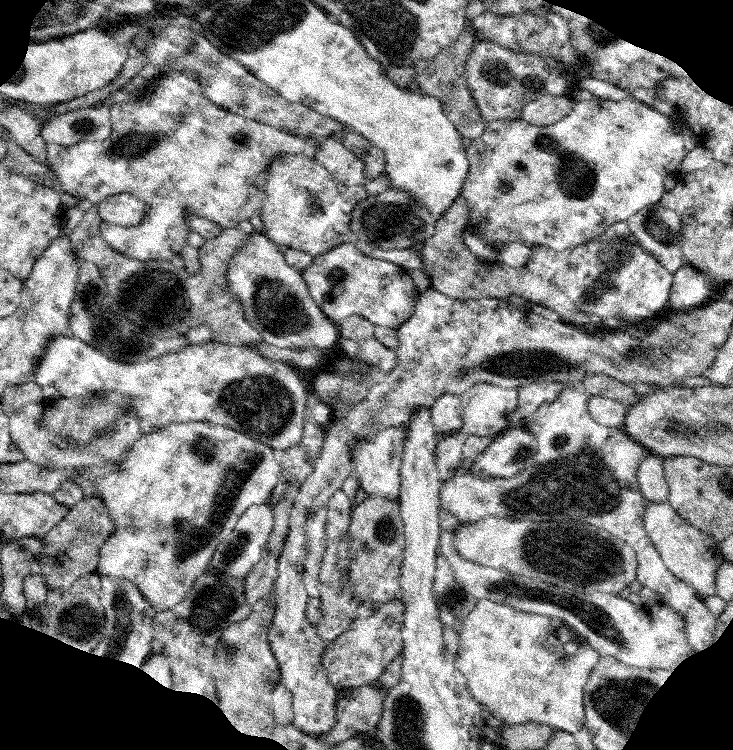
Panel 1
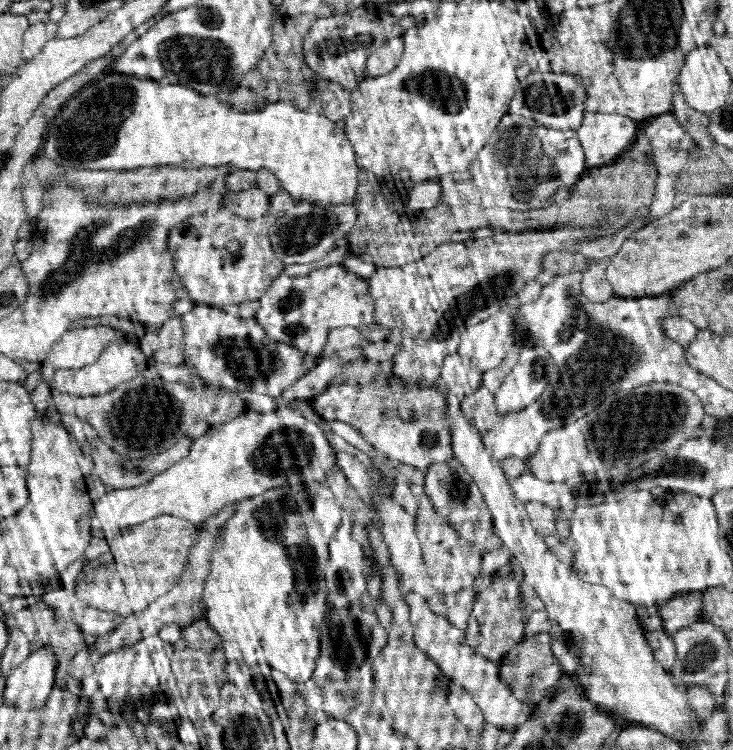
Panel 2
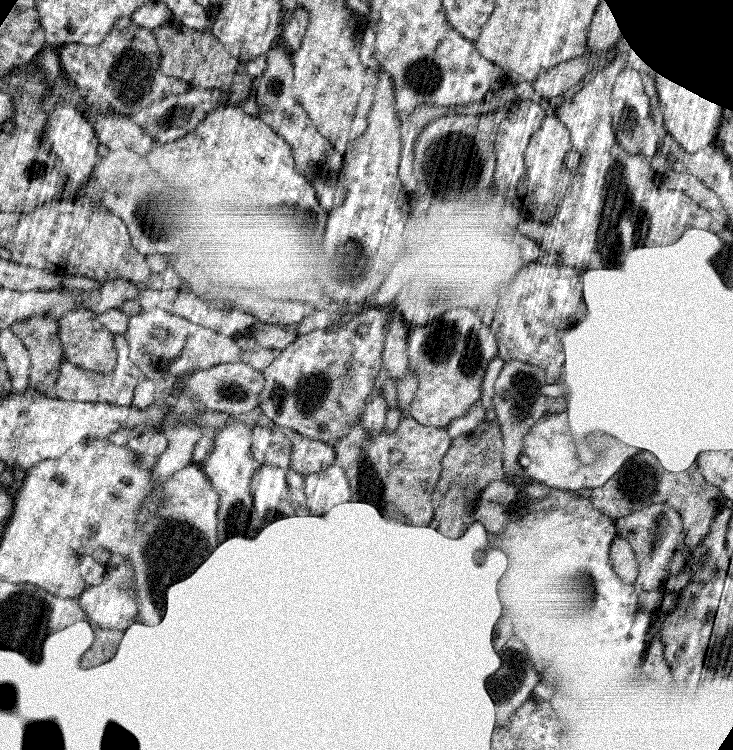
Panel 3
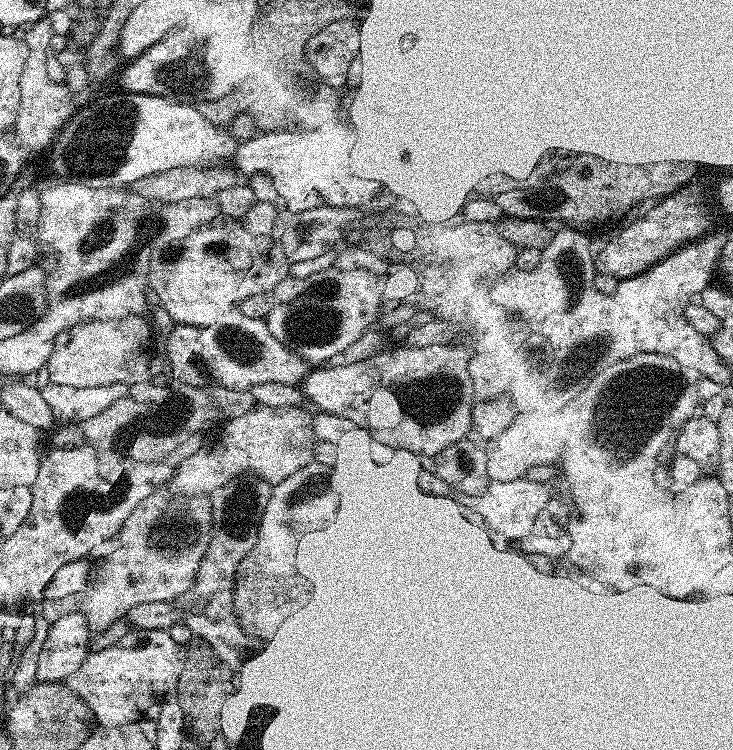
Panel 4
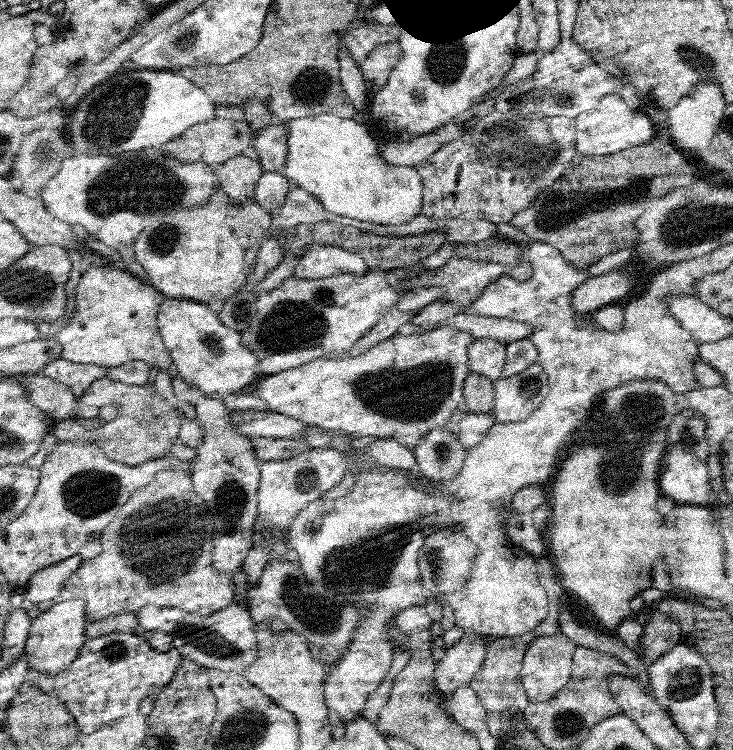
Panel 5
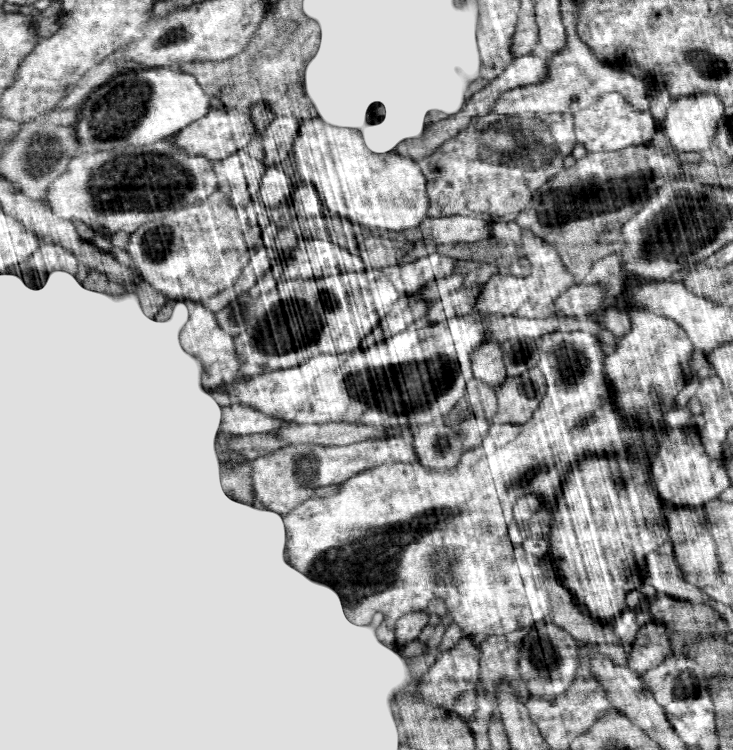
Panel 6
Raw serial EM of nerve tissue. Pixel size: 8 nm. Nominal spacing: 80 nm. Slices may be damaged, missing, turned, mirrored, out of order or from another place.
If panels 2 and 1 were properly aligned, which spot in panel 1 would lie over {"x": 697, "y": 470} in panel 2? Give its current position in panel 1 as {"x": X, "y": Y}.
{"x": 604, "y": 624}

